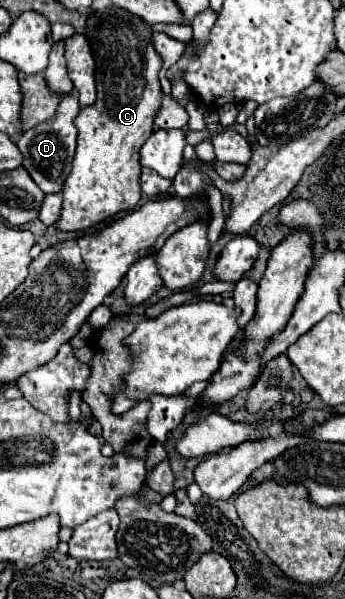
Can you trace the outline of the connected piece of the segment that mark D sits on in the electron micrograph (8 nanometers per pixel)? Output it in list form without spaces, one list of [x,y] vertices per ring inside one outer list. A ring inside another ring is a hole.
[[[66,95],[66,97],[62,97],[52,119],[36,125],[34,129],[30,129],[18,137],[16,145],[24,157],[22,167],[30,173],[34,183],[38,183],[38,187],[44,193],[60,193],[66,177],[70,175],[72,159],[74,159],[74,151],[76,151],[76,135],[78,135],[74,117],[78,115],[78,111],[80,111],[78,99],[74,95]]]

